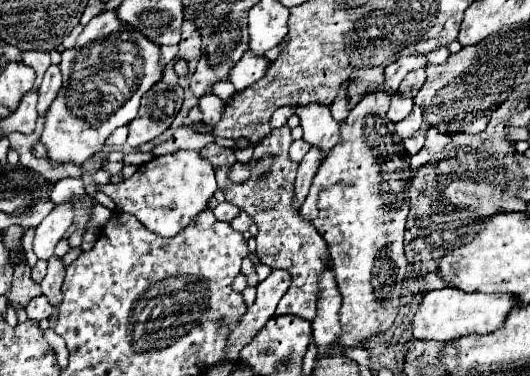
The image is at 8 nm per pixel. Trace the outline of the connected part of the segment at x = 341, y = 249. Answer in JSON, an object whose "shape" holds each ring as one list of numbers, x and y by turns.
{"shape":[[376,92,364,96,350,110,350,116,340,124,340,142,318,168,318,174,310,186,310,194,300,208,300,216,312,222,330,250,332,270,344,300,340,308,340,346,364,346,372,334,386,332,394,324,402,282,406,276,408,260,404,256,402,242,410,200,410,156,396,136,394,124,386,118,388,106,388,94]]}

